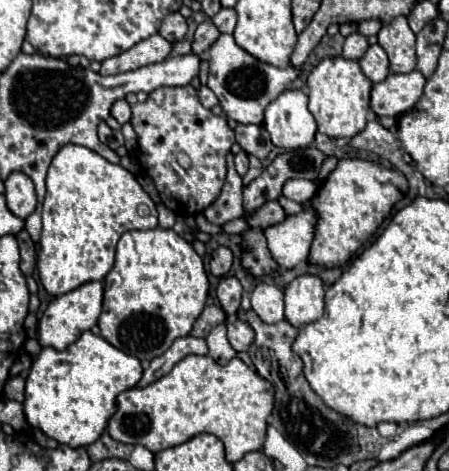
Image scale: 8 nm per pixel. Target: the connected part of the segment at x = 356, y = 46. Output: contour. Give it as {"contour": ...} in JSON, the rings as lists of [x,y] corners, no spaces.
{"contour":[[[354,32],[354,34],[350,34],[346,38],[346,42],[344,42],[344,54],[342,56],[348,58],[348,60],[360,60],[362,54],[366,52],[366,48],[368,48],[366,36],[362,36],[360,32]]]}

